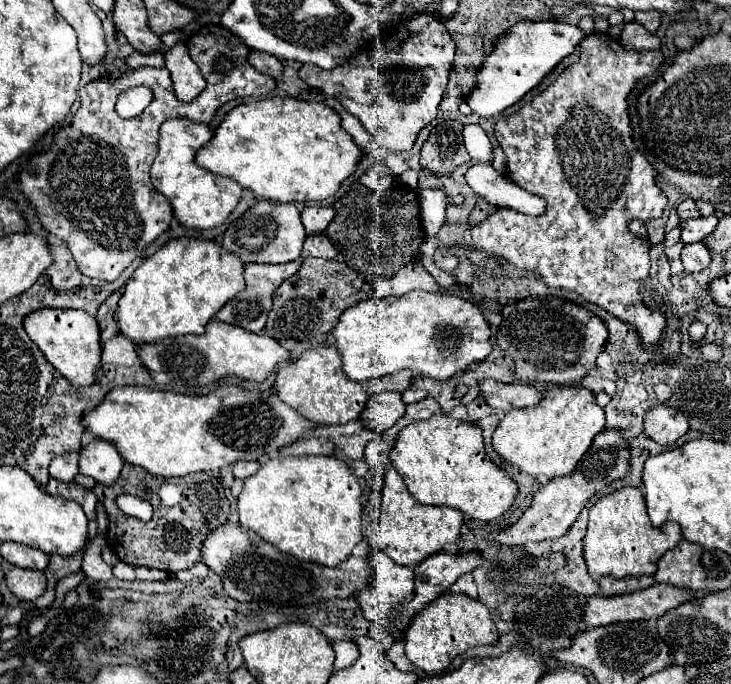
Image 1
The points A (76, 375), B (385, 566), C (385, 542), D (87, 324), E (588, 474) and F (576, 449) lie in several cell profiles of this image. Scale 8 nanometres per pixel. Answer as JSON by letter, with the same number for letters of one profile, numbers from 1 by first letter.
{"A":1,"B":2,"C":3,"D":1,"E":4,"F":5}

